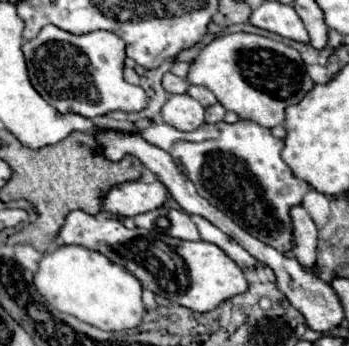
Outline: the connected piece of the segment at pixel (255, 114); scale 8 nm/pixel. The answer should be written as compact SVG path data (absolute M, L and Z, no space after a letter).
M245 32L223 34L203 46L197 58L189 64L185 80L187 84L209 88L225 110L231 110L239 114L239 118L257 122L265 128L283 124L285 108L299 104L313 88L301 54L295 48L279 40Z

